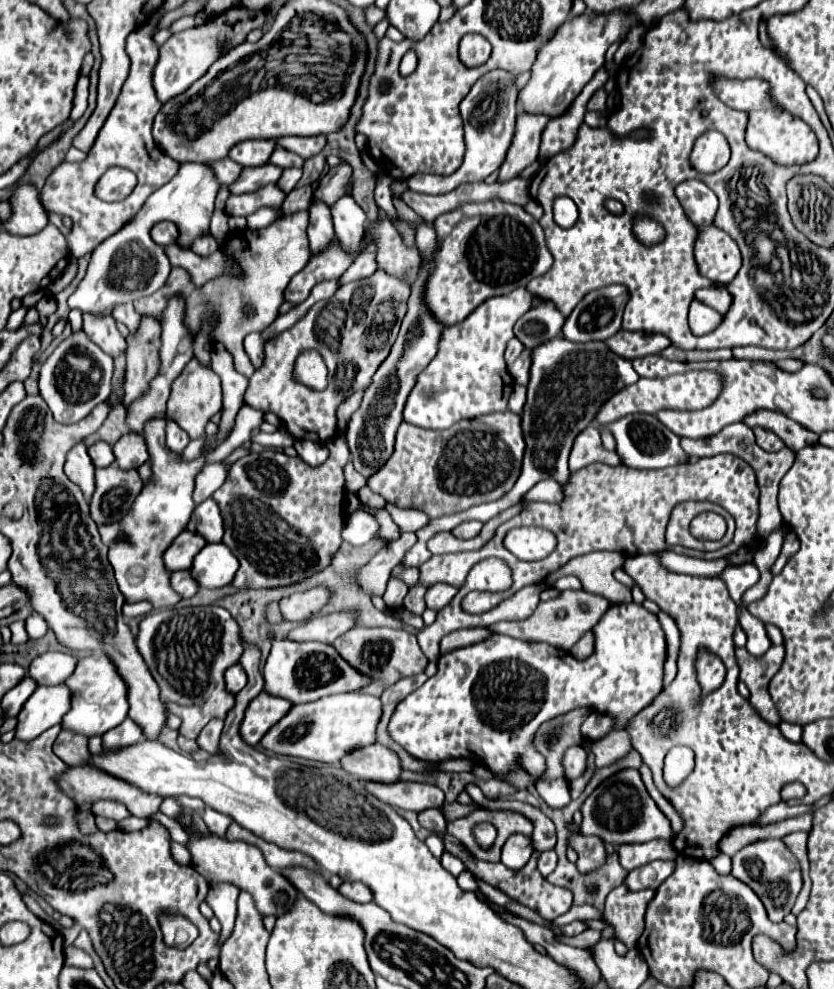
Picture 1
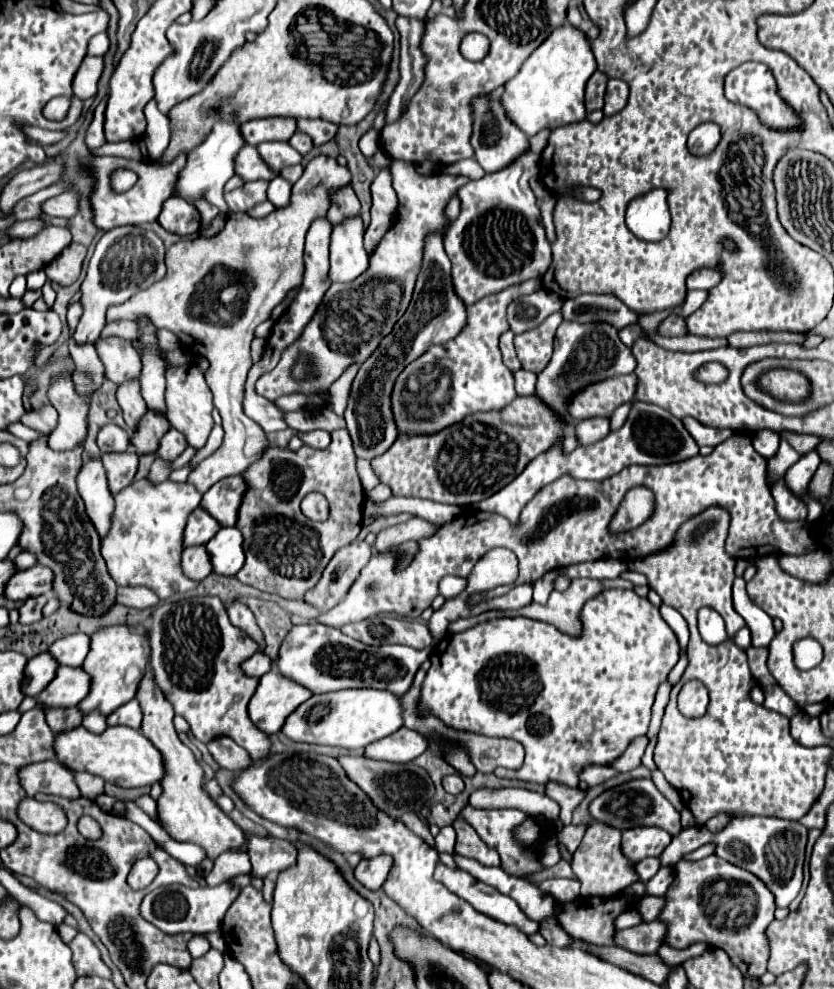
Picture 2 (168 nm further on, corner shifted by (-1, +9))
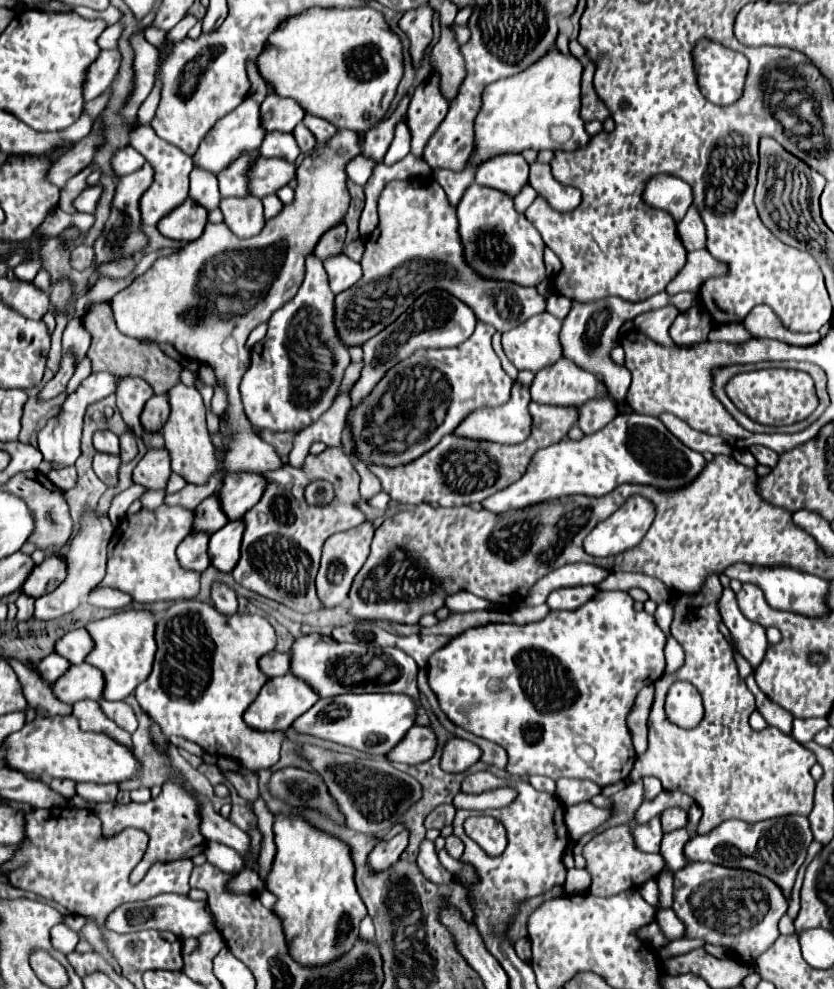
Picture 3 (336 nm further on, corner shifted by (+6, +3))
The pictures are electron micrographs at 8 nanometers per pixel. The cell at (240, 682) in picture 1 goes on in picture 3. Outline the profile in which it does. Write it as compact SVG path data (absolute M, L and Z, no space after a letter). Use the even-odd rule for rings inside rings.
M269 652L267 656L263 656L259 660L259 666L261 670L267 674L267 676L283 676L289 672L289 664L291 662L291 654L289 652Z

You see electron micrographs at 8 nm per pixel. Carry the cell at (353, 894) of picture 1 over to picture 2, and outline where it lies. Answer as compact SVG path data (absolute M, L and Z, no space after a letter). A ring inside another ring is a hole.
M378 856L376 860L360 860L354 870L354 876L368 890L378 890L384 884L390 868L392 860L388 860L388 856Z

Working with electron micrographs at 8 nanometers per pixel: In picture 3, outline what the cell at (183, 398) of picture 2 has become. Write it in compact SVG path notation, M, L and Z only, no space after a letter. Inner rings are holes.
M185 384L173 386L169 390L169 404L171 404L171 416L161 428L161 434L165 438L165 448L171 458L171 470L179 474L187 484L205 484L213 474L219 470L219 462L215 458L215 448L211 444L211 436L205 424L205 406L203 398L197 388L189 388Z

